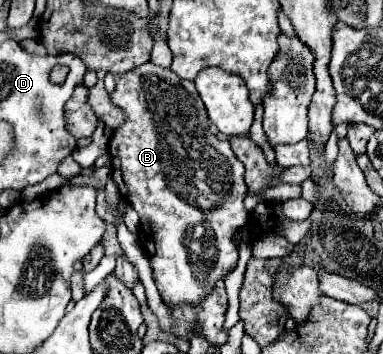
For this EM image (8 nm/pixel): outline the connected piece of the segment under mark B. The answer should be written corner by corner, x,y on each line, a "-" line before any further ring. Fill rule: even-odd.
144,63
138,69
132,69
128,73
122,73
120,77
116,77
116,91
110,95
114,105
122,107
126,111
126,123
118,129
114,129
110,141
108,141
108,153
110,153
110,163
112,163
112,177
120,187
120,195
130,203
130,207
140,215
140,243
142,247
148,251
150,257
150,265
154,269
154,281
156,287
164,299
166,305
198,305
210,291
212,285
216,285
216,281
226,279
228,273
232,273
232,269
238,263
238,245
234,239
236,229
240,229
242,225
248,223
248,211
242,211
242,201
248,195
248,187
244,185
244,165
242,161
236,161
236,155
232,153
230,141
220,141
216,135
210,133
210,119
206,115
204,103
198,97
198,91
194,87
192,81
184,81
180,77
176,77
176,73
172,73
172,69
164,69
158,67
154,63
-
196,225
204,225
206,227
206,243
188,243
188,233
196,227

